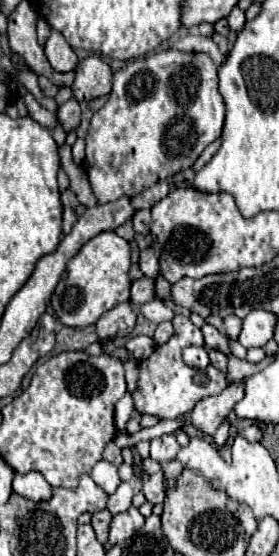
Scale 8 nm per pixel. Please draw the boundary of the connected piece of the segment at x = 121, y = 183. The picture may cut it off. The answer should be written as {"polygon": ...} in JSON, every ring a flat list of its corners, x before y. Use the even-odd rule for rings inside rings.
{"polygon":[[169,48,129,62,125,68,113,72,113,90,109,100,93,114,85,138,85,172,89,176,95,198,99,204,113,202,123,196,131,198,145,192,155,182,191,168,203,148,221,136,223,122,225,102,217,92,217,66,209,54,179,52]]}

